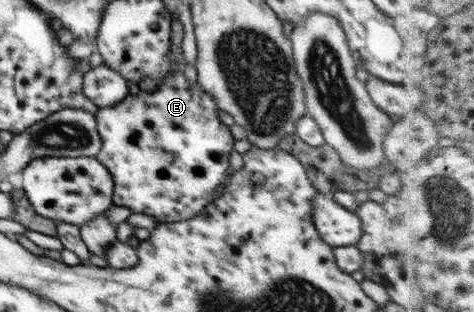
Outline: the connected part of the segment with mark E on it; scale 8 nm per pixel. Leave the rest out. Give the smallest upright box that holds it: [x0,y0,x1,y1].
[95,68,235,224]

